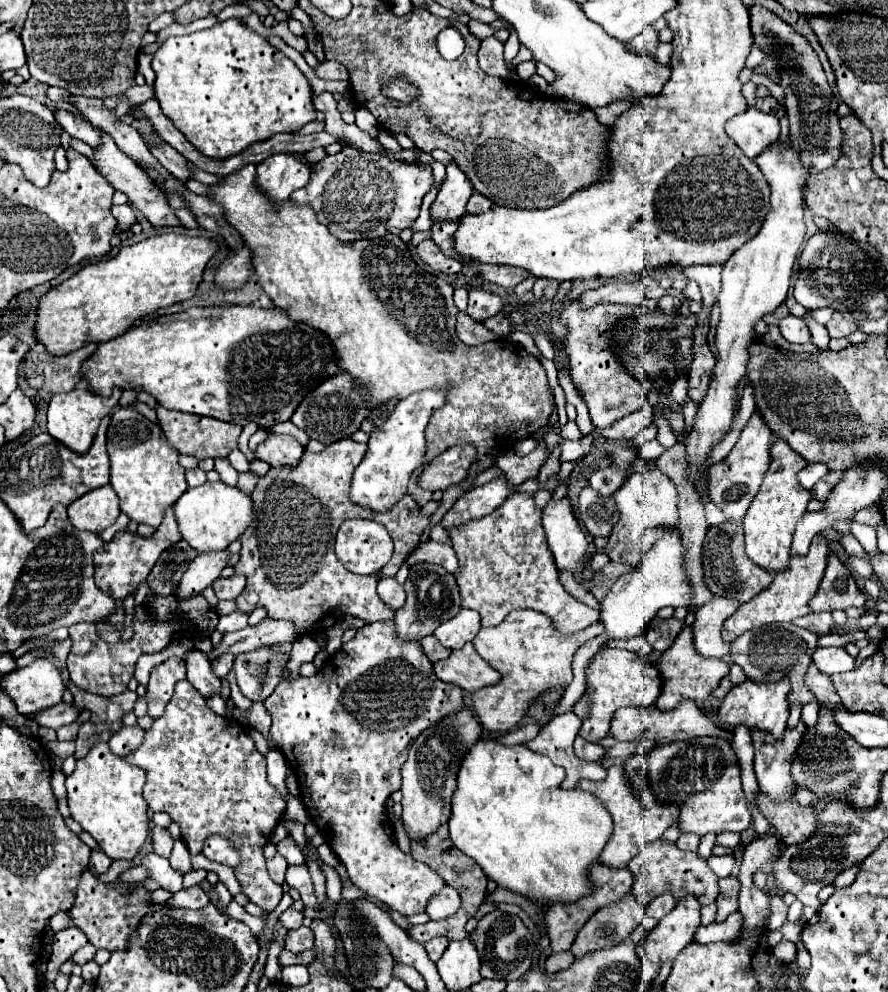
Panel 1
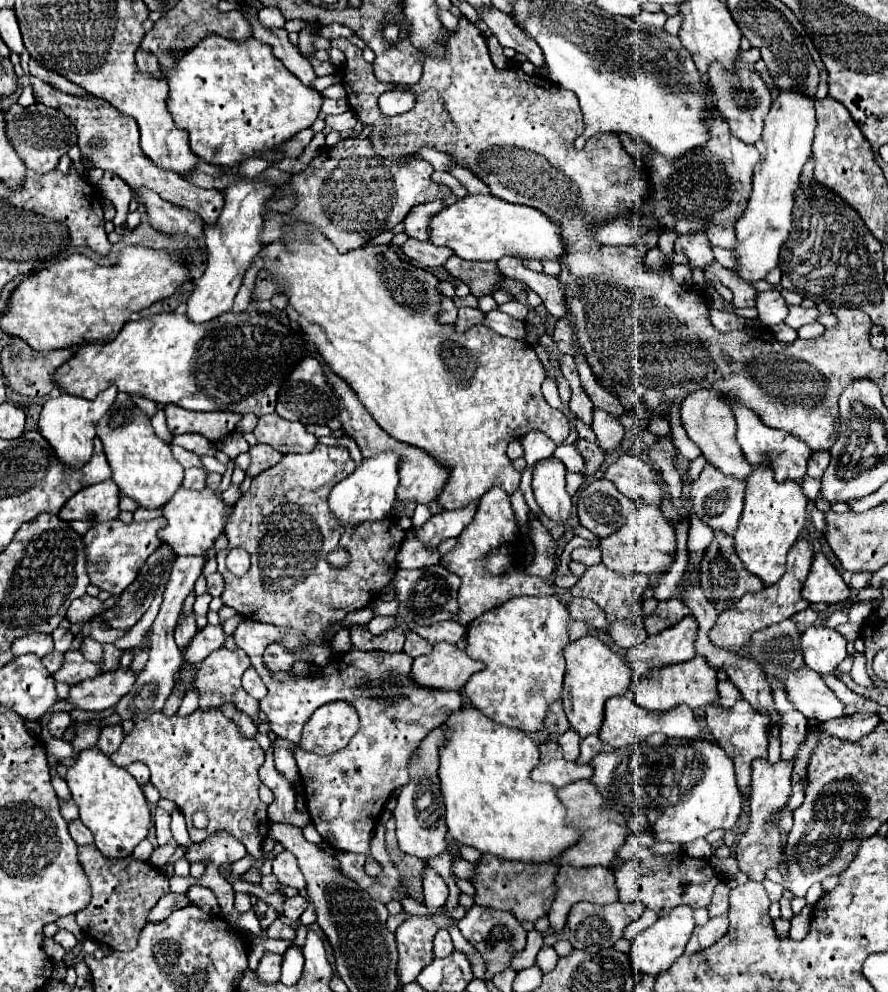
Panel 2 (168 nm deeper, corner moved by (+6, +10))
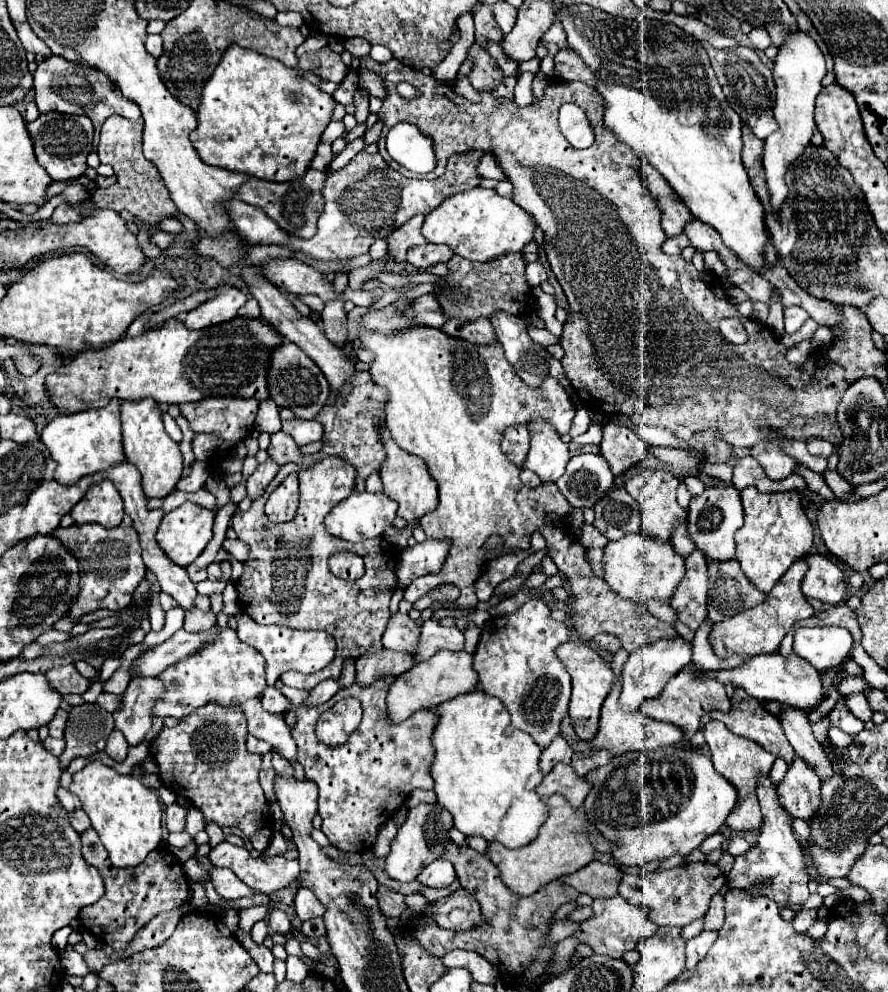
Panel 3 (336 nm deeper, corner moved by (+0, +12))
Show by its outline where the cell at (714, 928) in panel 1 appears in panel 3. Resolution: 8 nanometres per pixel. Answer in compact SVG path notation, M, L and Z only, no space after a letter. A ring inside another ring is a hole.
M702 932L686 942L686 968L692 970L710 950L710 946L716 940L716 932Z

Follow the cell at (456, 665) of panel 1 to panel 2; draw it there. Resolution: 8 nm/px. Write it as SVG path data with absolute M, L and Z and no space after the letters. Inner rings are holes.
M438 642L430 654L418 656L414 660L412 670L414 682L422 682L422 686L460 690L474 672L484 670L484 664L470 658L456 644Z

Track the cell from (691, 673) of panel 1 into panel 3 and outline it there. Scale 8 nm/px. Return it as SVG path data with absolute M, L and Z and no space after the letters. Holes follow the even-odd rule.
M686 668L680 670L662 690L662 694L658 696L658 700L646 700L642 704L642 712L652 718L652 720L660 720L660 722L670 722L676 724L682 732L682 744L690 746L692 736L696 734L698 726L700 726L700 718L712 710L722 710L728 712L730 710L730 700L726 696L726 690L722 684L716 684L716 680L692 680L690 676L692 672L688 672Z

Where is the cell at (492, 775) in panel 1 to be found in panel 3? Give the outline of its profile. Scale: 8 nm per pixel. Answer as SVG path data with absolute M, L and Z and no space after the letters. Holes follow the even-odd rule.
M482 690L456 696L454 700L440 704L434 712L438 714L438 724L432 732L434 760L430 764L430 772L438 804L452 814L454 826L466 836L482 836L488 842L502 842L508 848L530 844L536 838L536 830L548 816L546 802L534 790L542 780L538 766L542 750L538 744L526 732L510 724L510 714L498 698L486 696Z

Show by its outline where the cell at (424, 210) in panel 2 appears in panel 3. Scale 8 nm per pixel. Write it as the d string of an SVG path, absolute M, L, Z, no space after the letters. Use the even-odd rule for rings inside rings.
M414 216L412 220L408 220L406 224L402 224L398 230L392 232L392 236L386 238L386 244L388 244L388 258L398 262L398 264L404 264L406 262L406 252L408 248L412 246L418 246L418 244L426 244L424 236L420 234L420 228L422 228L422 222L424 222L424 216Z

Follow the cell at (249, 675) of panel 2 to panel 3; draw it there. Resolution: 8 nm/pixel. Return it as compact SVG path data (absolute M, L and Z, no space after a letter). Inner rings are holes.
M266 688L264 690L264 698L262 698L262 706L270 712L270 714L284 714L288 710L288 700L284 698L284 694L276 688Z

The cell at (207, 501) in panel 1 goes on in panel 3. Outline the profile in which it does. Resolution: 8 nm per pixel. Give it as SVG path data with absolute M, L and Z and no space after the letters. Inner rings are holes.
M186 502L162 518L156 542L174 564L186 568L200 556L212 538L212 524L212 510Z

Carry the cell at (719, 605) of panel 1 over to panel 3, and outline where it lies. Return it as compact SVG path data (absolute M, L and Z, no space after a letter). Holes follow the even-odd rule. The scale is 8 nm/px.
M680 636L674 640L656 640L652 644L646 644L644 648L636 650L636 654L630 654L628 662L624 664L622 670L622 696L620 696L620 706L624 712L634 712L640 710L644 700L660 696L664 690L666 682L678 674L682 668L686 668L692 660L692 646L684 642Z

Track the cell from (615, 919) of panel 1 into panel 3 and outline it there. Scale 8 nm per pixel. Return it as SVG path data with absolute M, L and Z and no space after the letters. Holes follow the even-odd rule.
M612 896L612 898L598 898L592 904L594 916L586 922L582 922L580 930L576 932L576 936L584 942L590 944L594 948L596 954L606 954L606 956L614 956L614 958L622 958L624 952L634 950L640 942L640 926L648 920L646 912L642 912L642 908L632 906L630 902L626 902L622 896Z

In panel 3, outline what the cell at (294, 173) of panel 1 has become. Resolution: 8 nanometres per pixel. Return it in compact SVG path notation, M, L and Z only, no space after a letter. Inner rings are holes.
M224 286L218 290L216 298L208 300L208 302L204 302L204 306L188 312L184 318L184 324L190 330L202 330L208 326L230 322L232 318L236 318L238 308L244 306L246 300L248 300L248 296L240 288Z

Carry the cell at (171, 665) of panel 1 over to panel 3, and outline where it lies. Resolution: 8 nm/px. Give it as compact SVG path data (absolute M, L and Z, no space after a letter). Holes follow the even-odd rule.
M158 678L130 680L128 690L124 692L124 704L114 712L116 730L120 730L130 746L136 746L144 740L146 732L152 726L152 700L164 692L164 686Z

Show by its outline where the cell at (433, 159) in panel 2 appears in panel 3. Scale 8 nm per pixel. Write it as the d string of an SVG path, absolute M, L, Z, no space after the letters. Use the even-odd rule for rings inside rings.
M490 154L490 156L484 156L478 164L478 174L482 174L484 178L494 178L494 180L506 180L507 177L502 171L502 168L498 165L496 160L496 154Z

